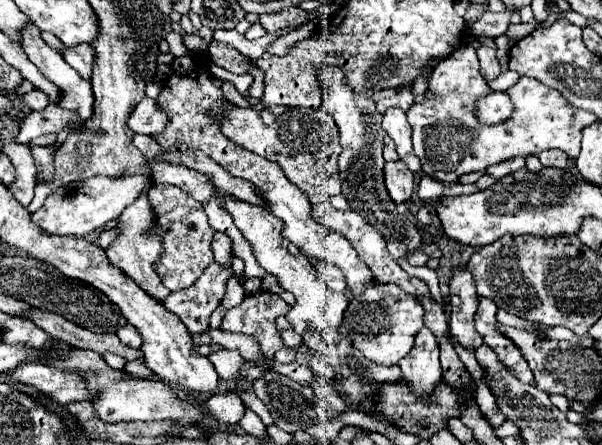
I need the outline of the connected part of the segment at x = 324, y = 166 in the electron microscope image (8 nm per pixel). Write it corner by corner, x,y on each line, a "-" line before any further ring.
224,103
222,107
222,119
220,119
220,131
224,137
228,137
232,143
262,155
270,161
276,161
284,175
304,193
308,195
310,203
320,203
320,201
328,201
328,195
324,191
324,181
332,175
338,173
338,155
342,153
342,147
338,143
338,127
334,123
334,119
324,111
324,109
290,109
290,107
272,107
272,109
262,109
262,111
250,111
250,109
242,109
234,103

